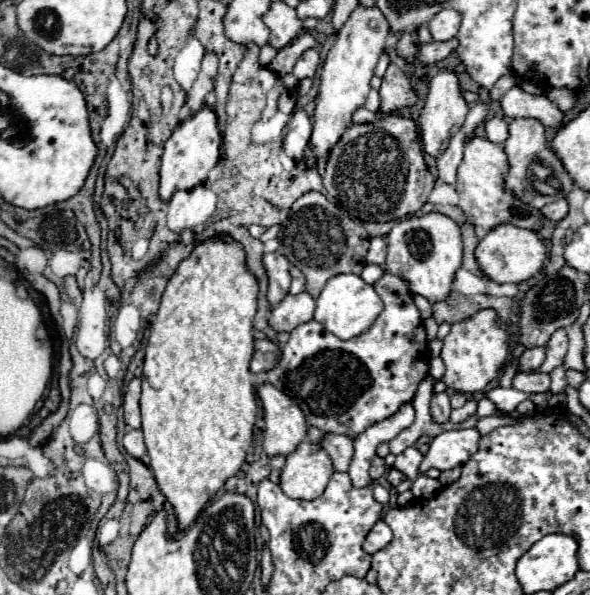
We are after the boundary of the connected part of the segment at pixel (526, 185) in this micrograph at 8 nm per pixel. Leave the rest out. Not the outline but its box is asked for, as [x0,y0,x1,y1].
[504,118,572,208]

